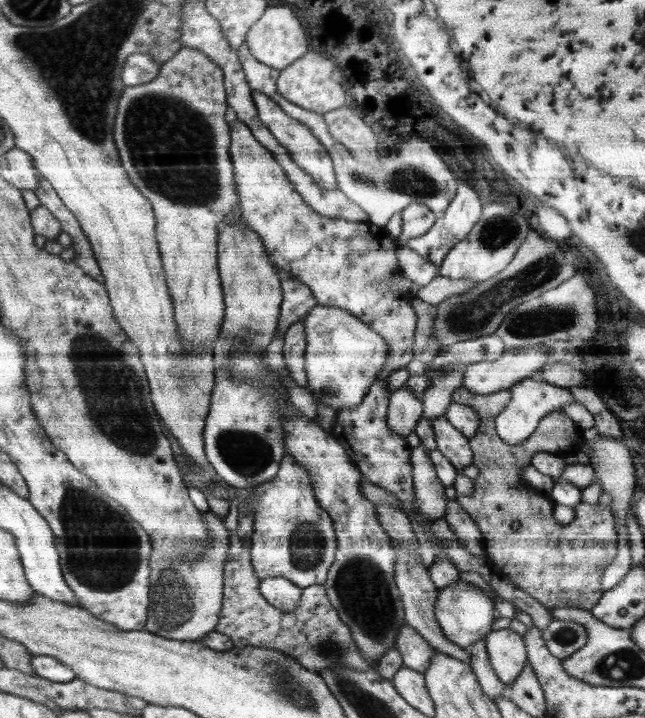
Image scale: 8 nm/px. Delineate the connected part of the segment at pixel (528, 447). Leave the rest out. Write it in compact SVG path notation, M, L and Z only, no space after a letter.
M464 387L456 389L452 393L452 401L474 408L480 418L480 425L474 437L469 438L469 445L472 449L472 464L479 468L478 476L471 481L471 493L468 496L456 497L464 512L468 512L470 518L478 525L483 535L485 553L488 556L492 574L498 578L512 580L520 589L531 594L546 609L580 608L590 611L600 600L603 594L602 576L604 570L612 563L617 556L617 538L613 520L613 512L610 506L592 505L578 503L574 513L576 518L570 524L560 524L554 520L554 503L544 495L540 495L540 502L536 504L506 504L506 502L530 502L534 498L530 487L510 488L516 484L528 482L522 476L522 467L531 464L532 457L537 452L549 451L550 453L566 454L579 445L580 429L577 424L566 416L561 410L552 411L540 419L536 430L522 442L515 445L508 445L499 438L493 421L503 408L506 408L511 399L509 390L500 390L490 394L476 394L466 390Z

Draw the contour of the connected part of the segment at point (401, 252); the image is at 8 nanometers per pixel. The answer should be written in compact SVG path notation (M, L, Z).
M400 246L396 250L396 257L398 257L400 274L420 287L426 286L438 272L438 265L428 262L426 258L407 246Z

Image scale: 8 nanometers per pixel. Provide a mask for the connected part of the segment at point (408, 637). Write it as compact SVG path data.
M410 626L400 628L396 642L394 642L394 648L400 651L403 666L422 674L426 673L428 664L434 658L435 648L432 648L428 641Z

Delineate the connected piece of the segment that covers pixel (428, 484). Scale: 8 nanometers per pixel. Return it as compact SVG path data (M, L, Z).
M414 447L410 454L410 462L412 463L412 477L414 477L415 504L418 504L418 511L433 521L444 518L448 498L444 494L445 487L438 480L434 463L430 461L428 448Z

